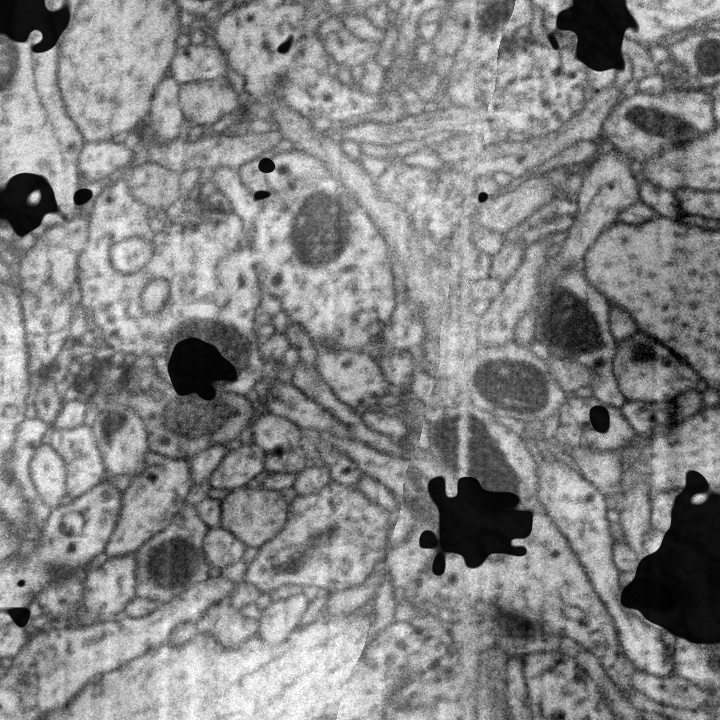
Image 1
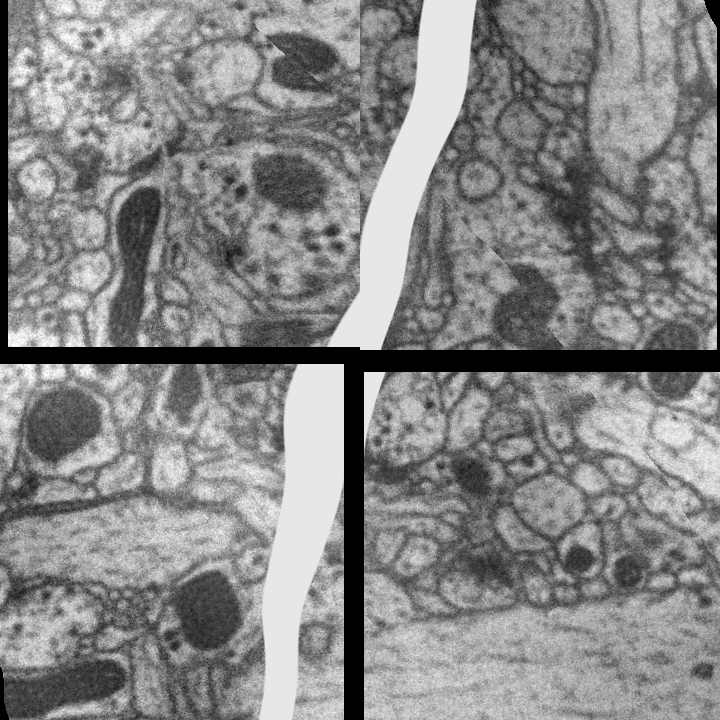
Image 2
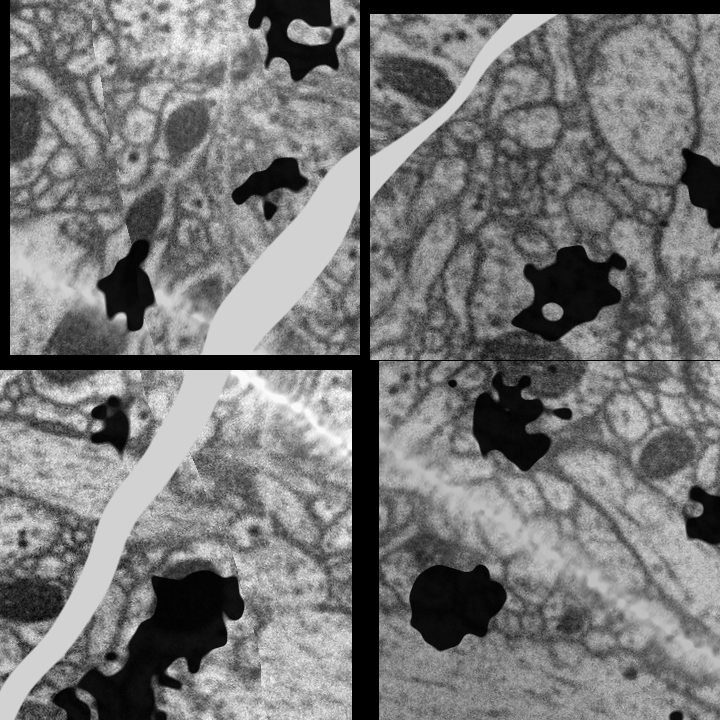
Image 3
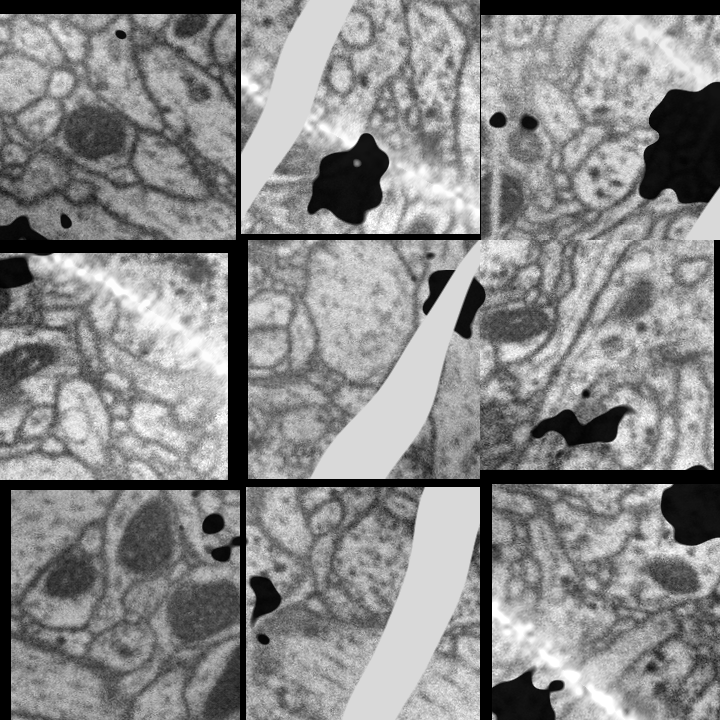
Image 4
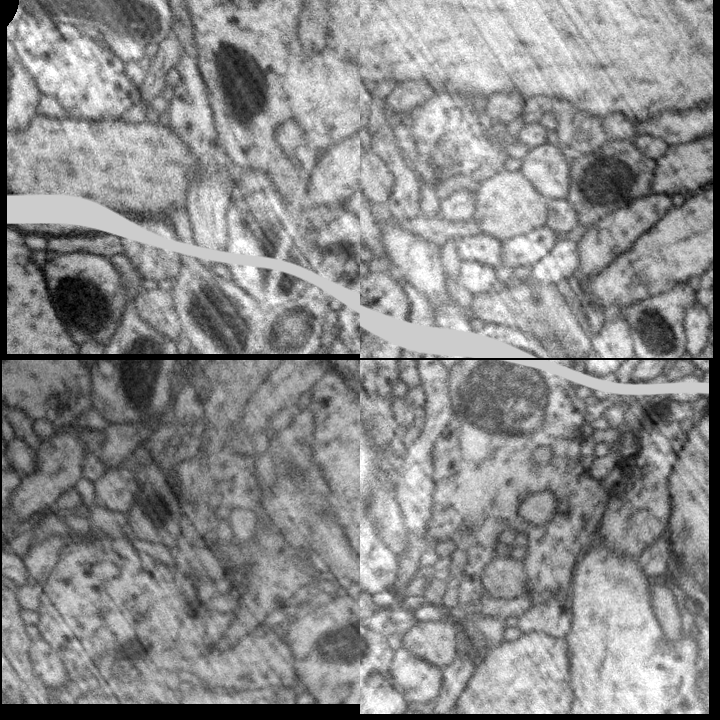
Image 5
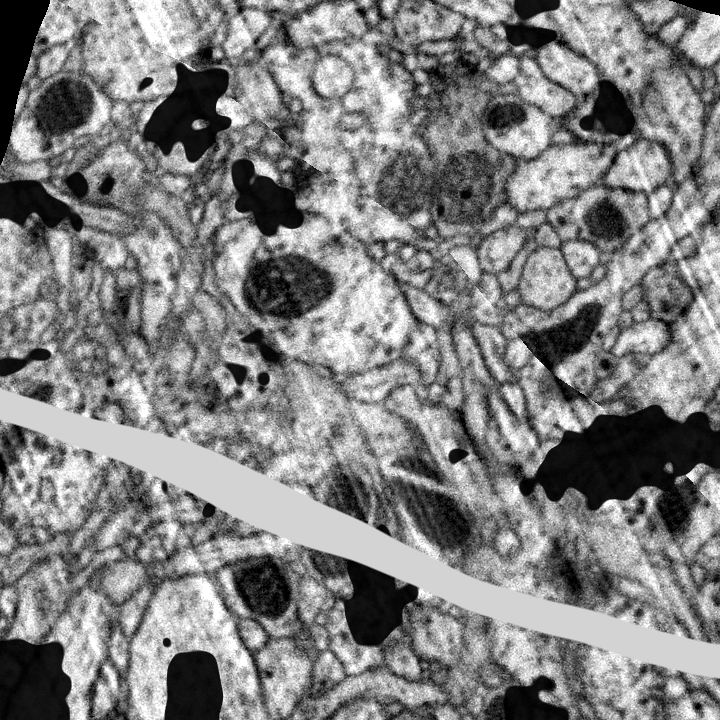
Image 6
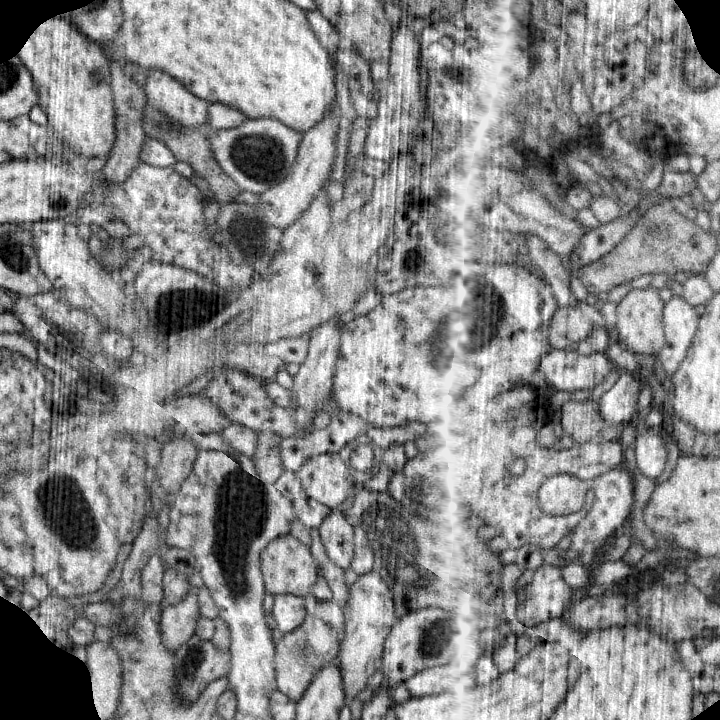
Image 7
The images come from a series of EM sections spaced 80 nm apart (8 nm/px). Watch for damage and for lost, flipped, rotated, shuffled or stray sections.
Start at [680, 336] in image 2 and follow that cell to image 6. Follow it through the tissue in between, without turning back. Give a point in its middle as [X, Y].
[533, 84]

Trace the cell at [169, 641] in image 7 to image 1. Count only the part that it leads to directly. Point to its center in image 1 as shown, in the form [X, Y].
[276, 620]

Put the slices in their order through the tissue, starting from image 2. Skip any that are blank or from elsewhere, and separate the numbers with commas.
2, 3, 5, 4, 1, 6, 7

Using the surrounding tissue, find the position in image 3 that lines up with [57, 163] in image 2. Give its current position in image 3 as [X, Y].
[121, 48]

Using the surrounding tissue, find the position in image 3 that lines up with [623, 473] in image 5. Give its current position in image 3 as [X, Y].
[674, 336]

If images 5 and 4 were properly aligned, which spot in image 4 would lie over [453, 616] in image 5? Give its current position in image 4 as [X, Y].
[275, 376]

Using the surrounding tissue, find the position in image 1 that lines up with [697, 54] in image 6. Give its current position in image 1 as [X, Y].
[2, 601]

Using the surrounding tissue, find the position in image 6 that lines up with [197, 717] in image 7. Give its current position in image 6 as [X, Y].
[718, 264]

